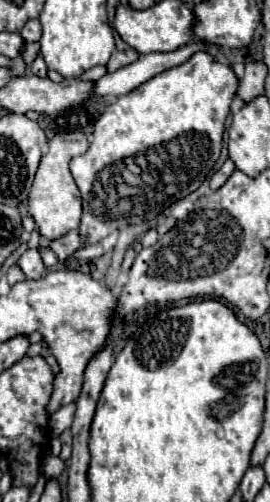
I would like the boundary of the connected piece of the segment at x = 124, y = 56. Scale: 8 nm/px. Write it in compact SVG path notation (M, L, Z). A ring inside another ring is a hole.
M131 47L125 49L125 51L115 51L111 55L111 61L107 63L107 71L113 73L113 71L117 71L117 69L121 69L121 67L137 61L137 57L139 57L139 53L135 49L131 49Z

